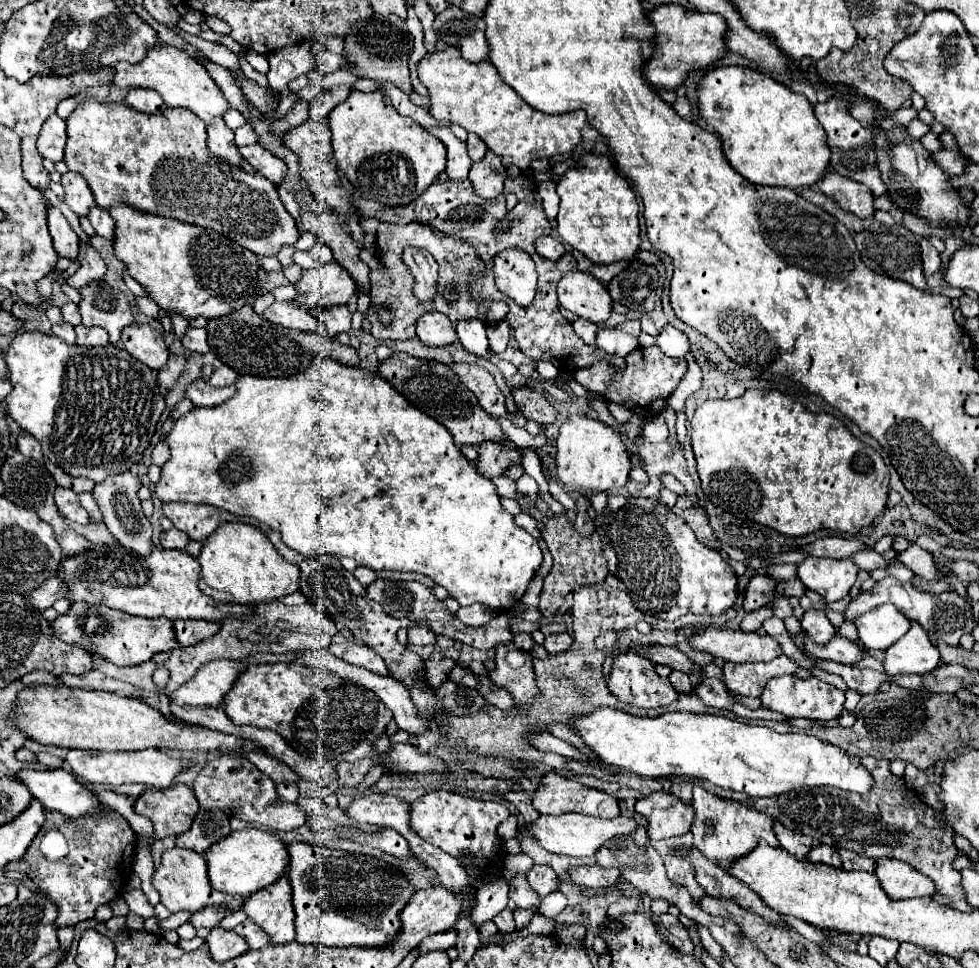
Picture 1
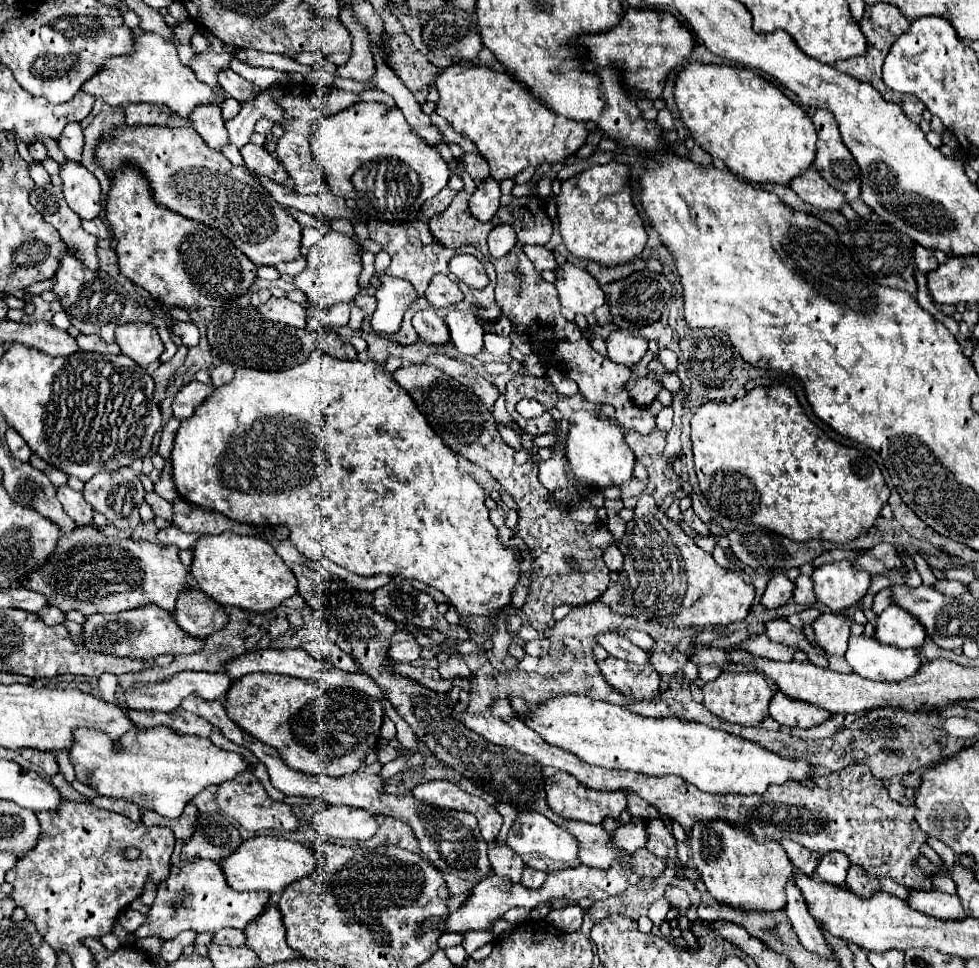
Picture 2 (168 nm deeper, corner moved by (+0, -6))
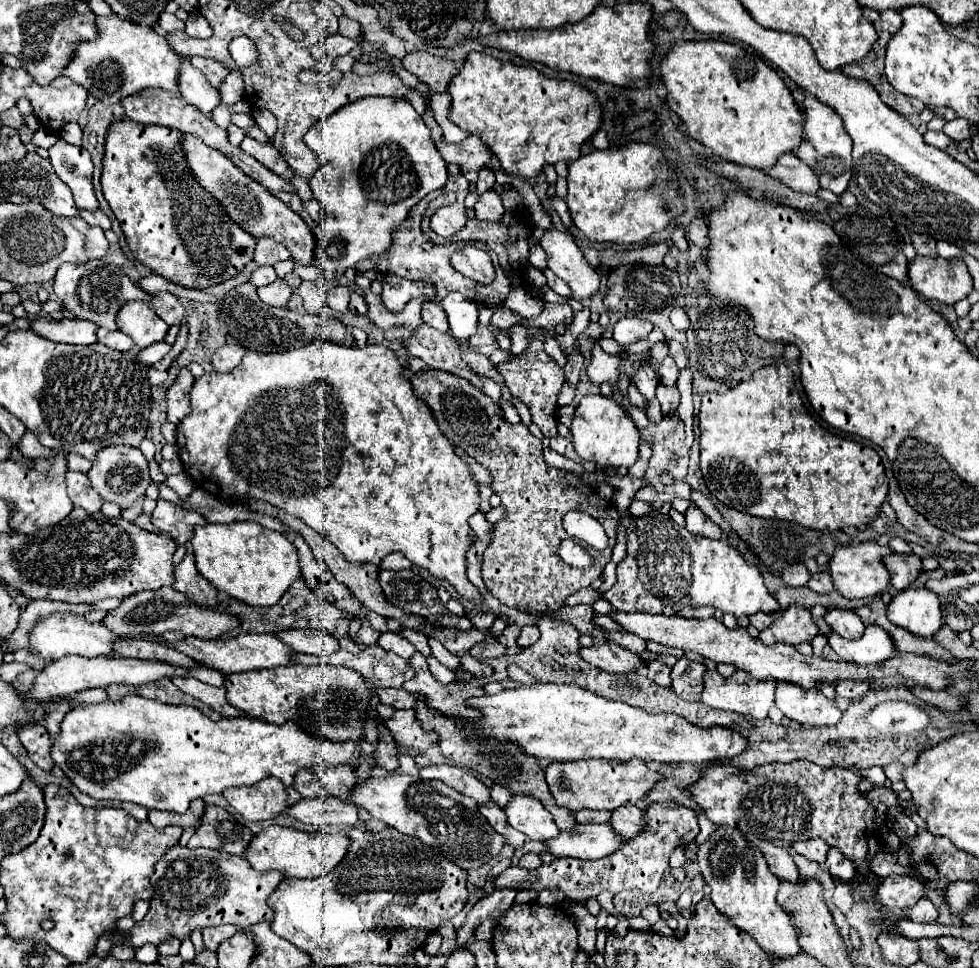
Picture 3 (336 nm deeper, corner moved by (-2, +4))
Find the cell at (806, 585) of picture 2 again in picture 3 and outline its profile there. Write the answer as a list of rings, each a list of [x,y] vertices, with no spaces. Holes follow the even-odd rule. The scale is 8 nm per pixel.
[[[816,573],[812,575],[808,587],[816,593],[832,593],[834,591],[834,585],[832,585],[832,577],[828,573]]]

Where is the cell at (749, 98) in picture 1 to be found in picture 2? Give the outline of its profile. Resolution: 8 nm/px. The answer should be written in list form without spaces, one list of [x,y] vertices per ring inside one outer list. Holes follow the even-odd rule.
[[[688,63],[676,75],[676,105],[692,137],[748,183],[788,185],[814,163],[816,129],[810,117],[752,69]]]

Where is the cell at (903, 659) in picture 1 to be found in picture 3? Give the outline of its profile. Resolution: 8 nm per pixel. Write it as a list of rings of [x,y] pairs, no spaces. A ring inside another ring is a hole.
[[[876,625],[866,627],[864,635],[860,639],[854,639],[854,641],[844,639],[836,633],[830,633],[828,645],[844,661],[858,663],[858,665],[868,665],[868,663],[876,665],[876,663],[890,659],[896,653],[896,647],[894,647],[892,639],[888,637],[888,633]]]

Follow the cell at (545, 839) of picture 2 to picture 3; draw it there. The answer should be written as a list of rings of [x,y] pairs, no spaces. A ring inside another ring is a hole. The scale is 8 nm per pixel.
[[[512,795],[506,805],[508,823],[532,841],[548,841],[560,831],[544,805],[530,795]]]

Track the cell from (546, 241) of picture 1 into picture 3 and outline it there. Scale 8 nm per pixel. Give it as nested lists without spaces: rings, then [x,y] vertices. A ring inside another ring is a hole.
[[[538,243],[530,249],[528,261],[530,261],[530,265],[536,267],[536,269],[546,269],[546,255],[544,255],[544,249],[542,249]]]

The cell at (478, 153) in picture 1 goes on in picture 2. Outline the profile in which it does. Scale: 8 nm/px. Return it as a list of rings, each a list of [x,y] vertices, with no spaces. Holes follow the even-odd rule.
[[[474,151],[474,153],[464,153],[462,163],[464,163],[464,167],[466,167],[466,173],[474,179],[476,185],[490,175],[490,171],[488,171],[488,161],[486,161],[478,151]]]

